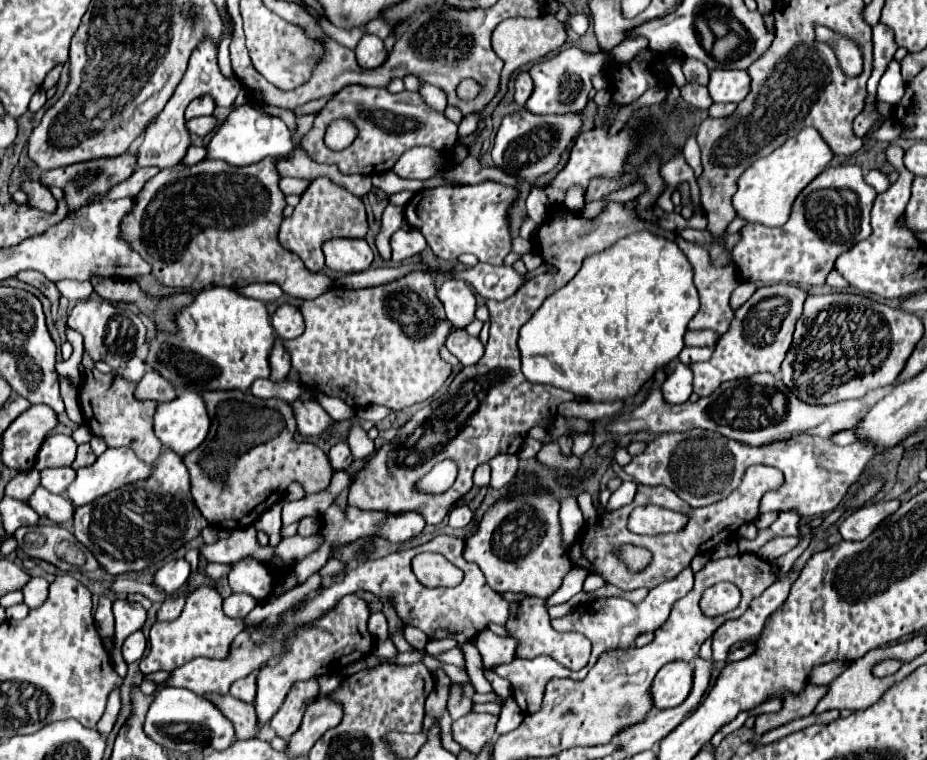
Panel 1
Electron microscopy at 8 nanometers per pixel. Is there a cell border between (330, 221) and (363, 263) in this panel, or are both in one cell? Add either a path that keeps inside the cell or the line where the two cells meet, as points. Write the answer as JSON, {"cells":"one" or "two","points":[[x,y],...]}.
{"cells":"two","points":[[323,265],[325,261],[325,256],[323,255],[323,245],[328,240],[337,237],[346,237],[349,239],[365,239]]}

